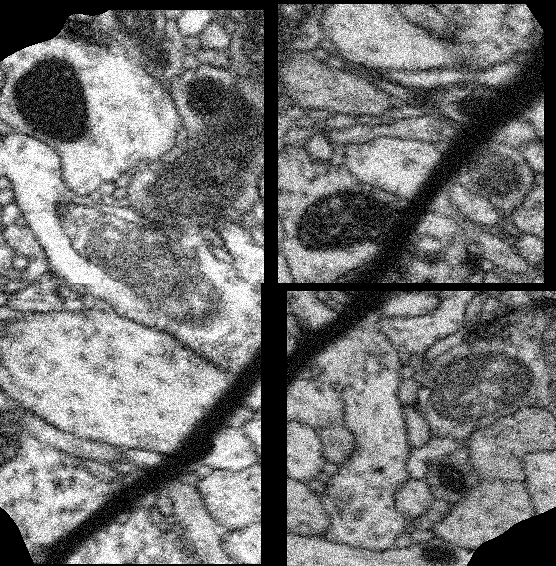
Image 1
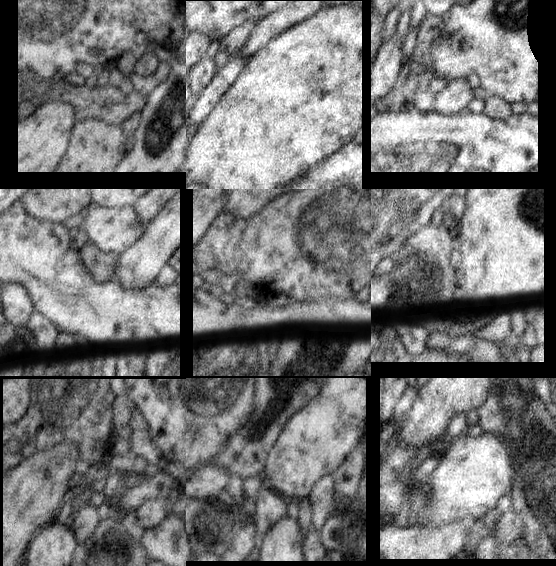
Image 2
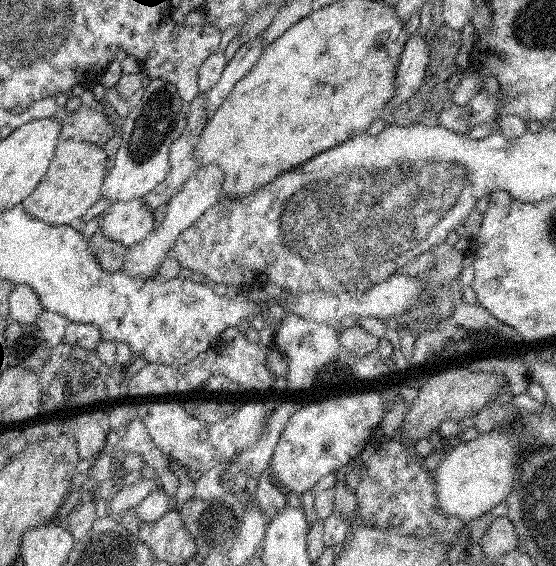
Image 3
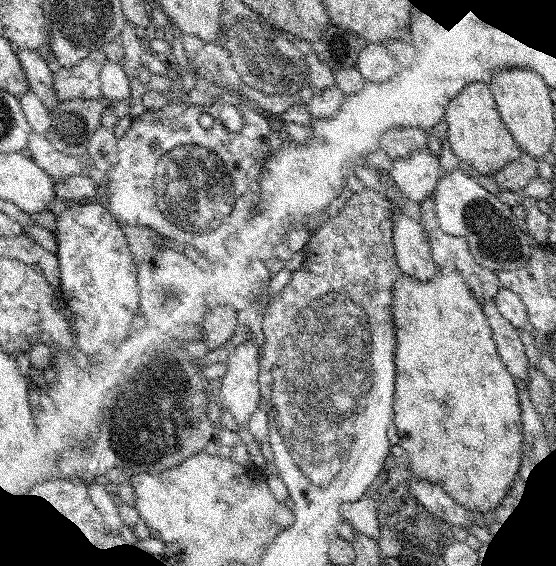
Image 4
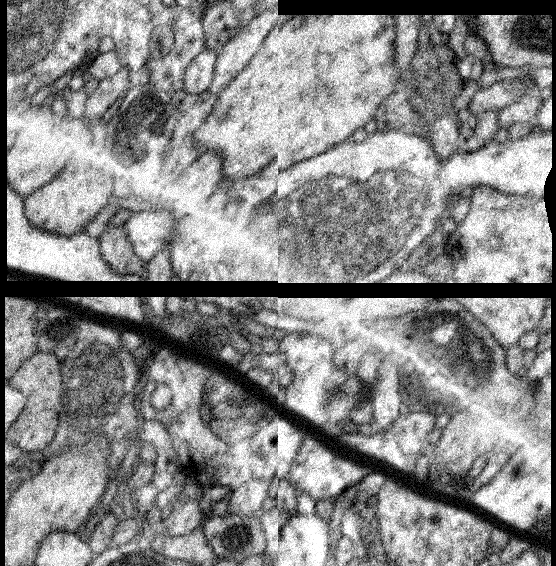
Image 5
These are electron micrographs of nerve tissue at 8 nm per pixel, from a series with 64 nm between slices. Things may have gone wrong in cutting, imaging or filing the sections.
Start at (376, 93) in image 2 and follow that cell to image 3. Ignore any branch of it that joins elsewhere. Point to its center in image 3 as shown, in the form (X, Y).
(410, 75)

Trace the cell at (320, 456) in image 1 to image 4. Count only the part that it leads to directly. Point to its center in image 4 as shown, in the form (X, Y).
(415, 176)

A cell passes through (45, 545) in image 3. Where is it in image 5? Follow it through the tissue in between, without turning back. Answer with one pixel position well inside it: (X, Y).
(62, 560)

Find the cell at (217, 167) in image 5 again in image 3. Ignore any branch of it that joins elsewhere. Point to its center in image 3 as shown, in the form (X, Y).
(201, 192)

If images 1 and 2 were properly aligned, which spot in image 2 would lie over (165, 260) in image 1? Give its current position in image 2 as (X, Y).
(371, 217)

